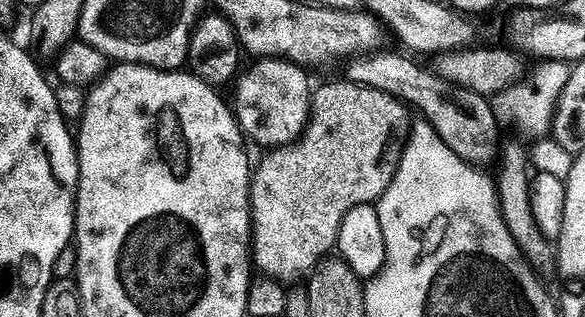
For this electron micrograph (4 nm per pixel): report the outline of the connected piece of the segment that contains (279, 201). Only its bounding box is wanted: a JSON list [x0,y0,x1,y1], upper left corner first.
[250,81,407,277]

